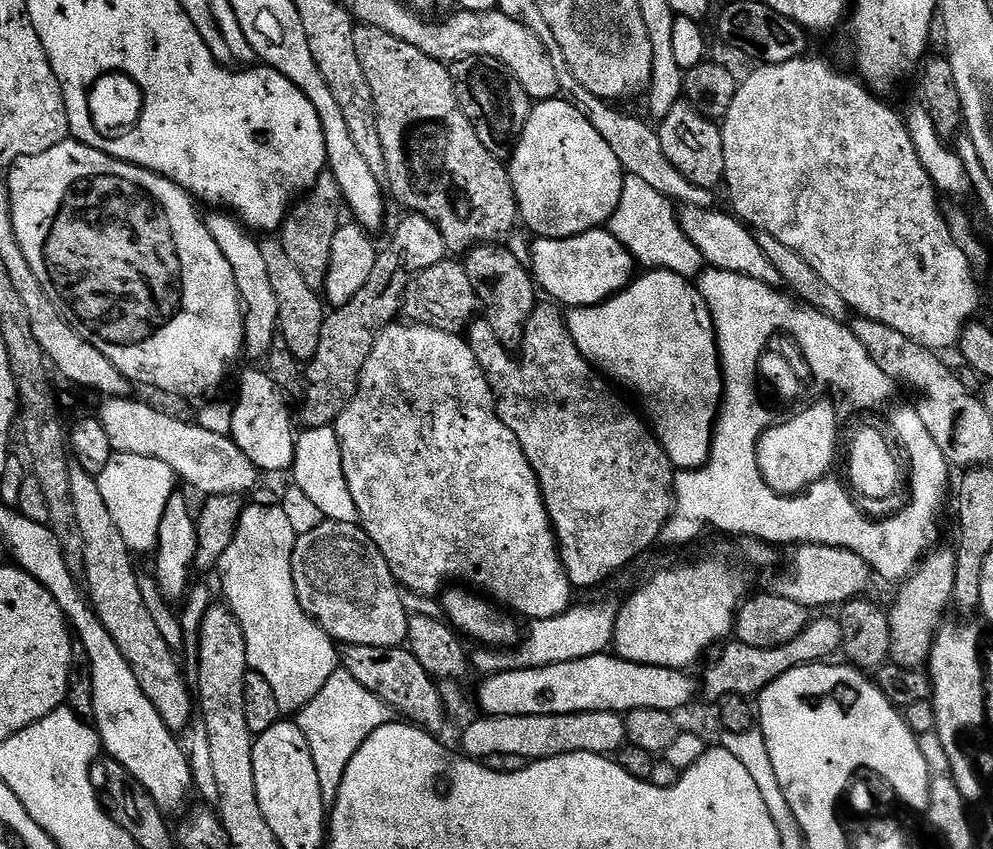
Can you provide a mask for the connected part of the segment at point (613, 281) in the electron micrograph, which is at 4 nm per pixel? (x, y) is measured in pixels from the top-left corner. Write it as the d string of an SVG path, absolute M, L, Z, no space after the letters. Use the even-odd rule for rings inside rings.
M607 230L595 232L583 232L580 236L571 236L561 240L549 240L540 238L532 244L532 263L530 271L532 279L536 281L537 289L544 292L545 297L551 298L557 305L574 308L593 308L596 304L602 304L605 300L611 300L619 292L624 291L634 279L634 261L626 246L618 242L612 233Z

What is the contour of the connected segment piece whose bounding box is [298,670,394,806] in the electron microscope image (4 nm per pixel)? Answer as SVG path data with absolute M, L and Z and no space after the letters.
M337 670L326 682L322 690L318 691L313 700L298 713L298 723L302 734L306 734L306 742L310 742L310 754L314 758L314 770L318 770L318 786L322 786L322 802L326 806L335 804L338 790L342 786L342 778L346 774L346 766L350 766L350 758L358 754L362 742L374 734L382 726L393 723L394 713L390 705L382 702L378 694L370 694L362 682L354 679L354 674Z

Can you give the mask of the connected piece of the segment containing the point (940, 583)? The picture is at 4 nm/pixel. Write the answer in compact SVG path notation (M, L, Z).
M951 547L936 548L925 555L908 579L899 585L896 601L888 612L890 622L890 660L902 668L923 669L932 652L936 634L945 623L944 611L952 604L956 554Z

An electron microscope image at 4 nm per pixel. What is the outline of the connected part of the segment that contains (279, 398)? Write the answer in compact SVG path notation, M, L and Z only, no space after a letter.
M267 371L248 372L241 378L240 397L232 408L230 435L242 454L246 454L246 458L250 458L250 462L254 462L261 473L287 473L296 457L296 436L292 432L292 420L288 417L287 406L284 393Z

